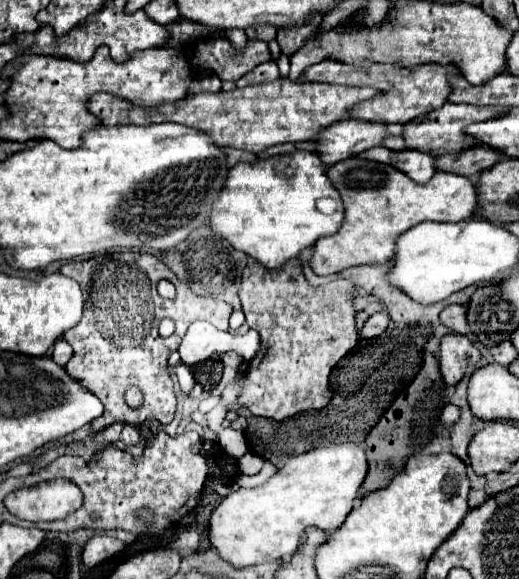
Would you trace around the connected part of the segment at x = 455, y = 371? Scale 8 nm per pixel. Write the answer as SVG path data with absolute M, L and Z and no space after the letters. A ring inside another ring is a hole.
M448 334L442 338L438 362L446 384L456 386L462 380L466 366L476 364L478 360L480 360L480 350L472 344L468 336Z

